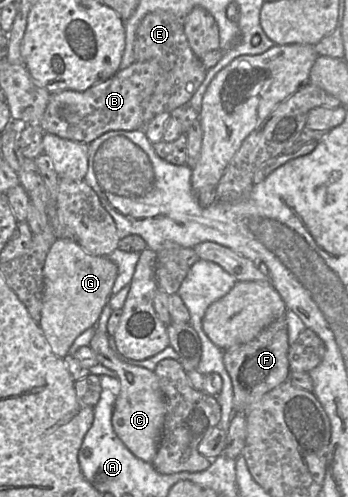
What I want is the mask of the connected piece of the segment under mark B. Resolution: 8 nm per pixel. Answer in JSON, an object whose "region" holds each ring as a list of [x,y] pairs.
{"region":[[[135,61],[111,78],[85,91],[63,90],[51,94],[39,126],[45,134],[88,144],[108,131],[144,128],[144,101],[154,91],[163,71],[158,61]]]}

